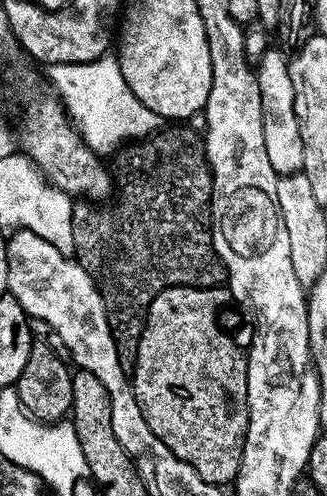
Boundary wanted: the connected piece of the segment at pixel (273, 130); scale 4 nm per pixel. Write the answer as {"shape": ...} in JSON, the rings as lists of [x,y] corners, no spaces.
{"shape":[[[277,50],[266,51],[264,57],[256,64],[264,125],[264,150],[268,153],[268,161],[278,176],[296,175],[302,170],[304,141],[300,137],[300,125],[294,108],[290,59],[281,50]]]}

